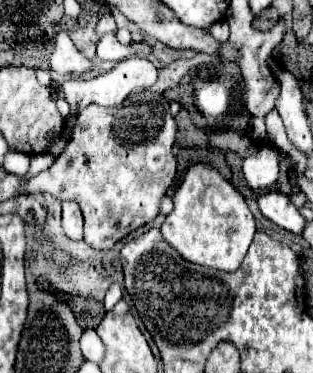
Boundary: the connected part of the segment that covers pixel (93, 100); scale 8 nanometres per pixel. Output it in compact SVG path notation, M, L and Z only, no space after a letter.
M132 56L132 58L126 58L122 60L120 64L114 66L114 72L102 72L94 78L88 78L88 80L82 80L82 78L72 78L72 80L64 80L60 84L60 92L64 92L72 112L70 116L66 118L66 122L78 114L82 108L86 108L88 104L100 104L100 106L118 106L126 100L126 96L130 96L132 92L136 90L146 90L150 88L154 82L158 80L158 68L148 60L148 58L138 58L138 56Z

